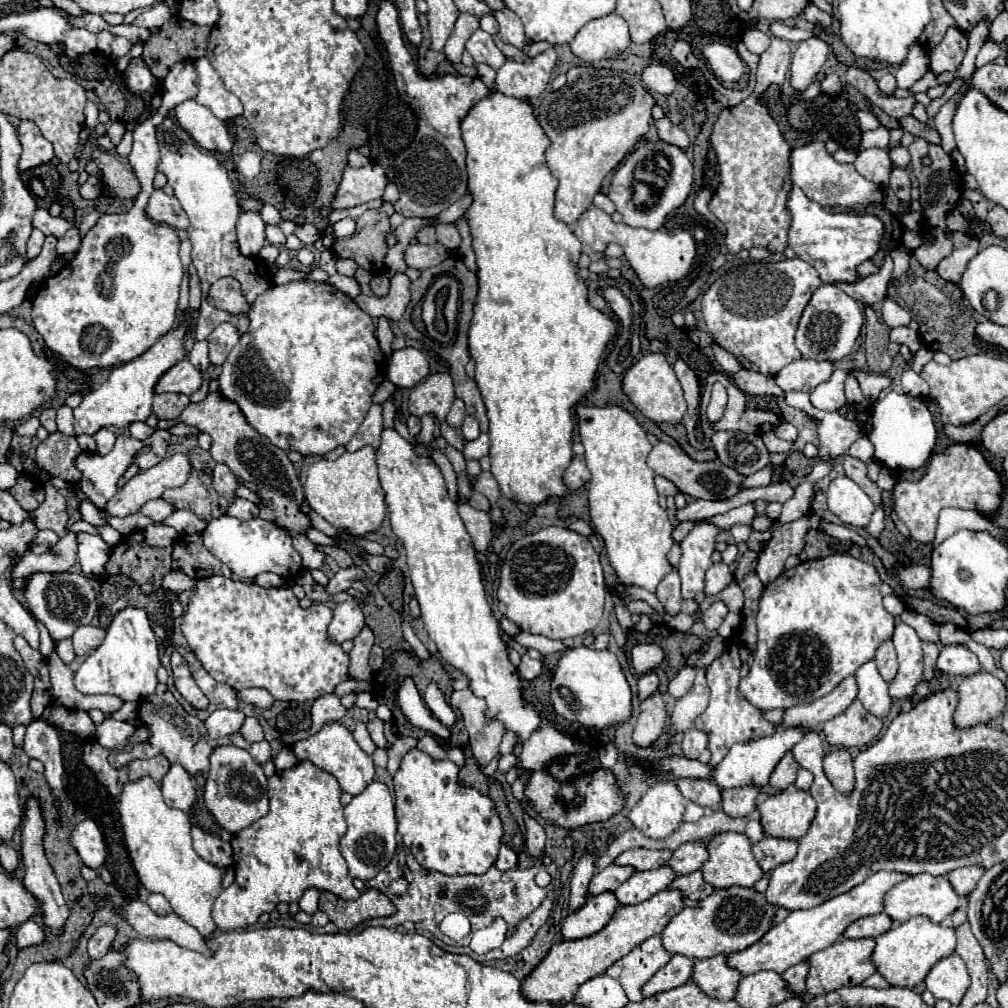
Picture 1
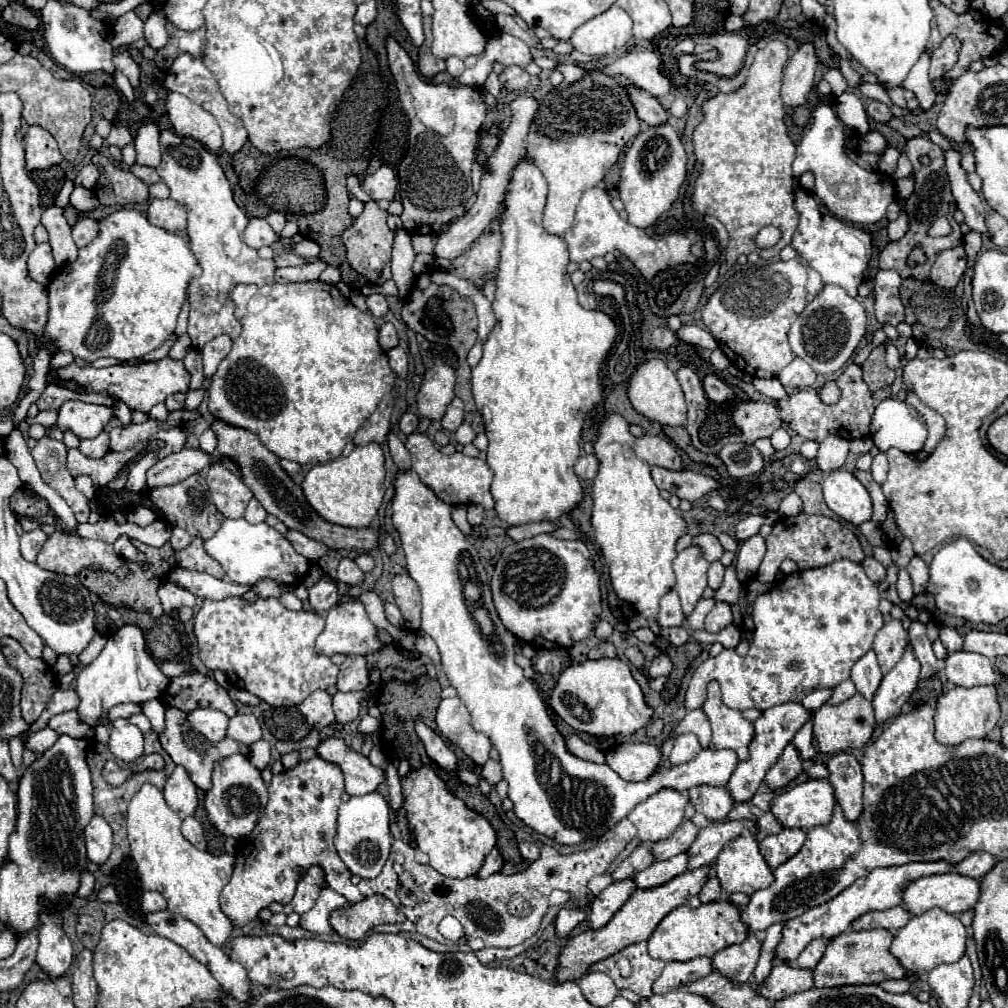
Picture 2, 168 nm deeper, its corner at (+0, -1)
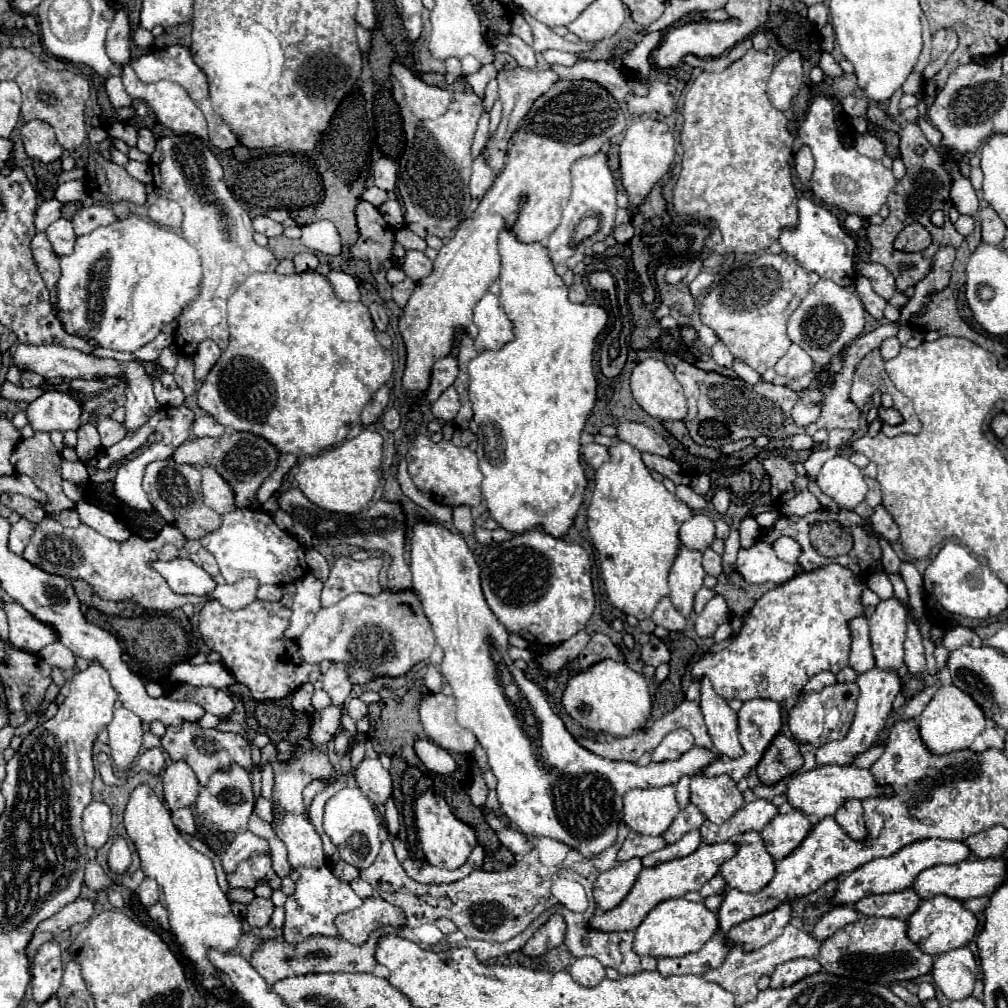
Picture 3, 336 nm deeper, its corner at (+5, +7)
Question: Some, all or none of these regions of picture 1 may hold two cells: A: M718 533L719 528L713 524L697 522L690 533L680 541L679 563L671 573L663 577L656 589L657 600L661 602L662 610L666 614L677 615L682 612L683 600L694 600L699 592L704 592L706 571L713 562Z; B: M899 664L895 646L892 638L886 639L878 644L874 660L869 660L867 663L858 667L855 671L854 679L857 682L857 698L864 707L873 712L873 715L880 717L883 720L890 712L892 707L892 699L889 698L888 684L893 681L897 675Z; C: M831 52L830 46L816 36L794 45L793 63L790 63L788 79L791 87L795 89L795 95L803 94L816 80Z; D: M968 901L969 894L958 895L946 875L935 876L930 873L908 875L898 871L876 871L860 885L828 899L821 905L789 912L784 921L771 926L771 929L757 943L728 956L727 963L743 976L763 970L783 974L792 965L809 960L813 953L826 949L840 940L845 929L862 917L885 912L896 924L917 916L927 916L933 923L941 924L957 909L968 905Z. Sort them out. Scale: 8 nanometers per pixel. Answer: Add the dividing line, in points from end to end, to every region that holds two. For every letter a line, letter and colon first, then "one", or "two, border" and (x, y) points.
A: two, border (674, 569), (677, 571), (680, 580), (680, 594), (684, 599)
B: two, border (874, 659), (878, 673), (888, 683)
C: one
D: two, border (910, 875), (897, 882), (884, 895), (884, 911)

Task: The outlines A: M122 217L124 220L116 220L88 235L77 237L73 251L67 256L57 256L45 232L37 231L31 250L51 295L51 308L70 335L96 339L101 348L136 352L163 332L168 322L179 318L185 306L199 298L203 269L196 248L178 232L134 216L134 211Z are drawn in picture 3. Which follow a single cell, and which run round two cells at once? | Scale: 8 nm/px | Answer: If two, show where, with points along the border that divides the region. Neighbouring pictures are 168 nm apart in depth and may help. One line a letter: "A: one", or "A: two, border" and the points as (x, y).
A: two, border (59, 257), (60, 274), (56, 285), (55, 303), (58, 307), (57, 314)

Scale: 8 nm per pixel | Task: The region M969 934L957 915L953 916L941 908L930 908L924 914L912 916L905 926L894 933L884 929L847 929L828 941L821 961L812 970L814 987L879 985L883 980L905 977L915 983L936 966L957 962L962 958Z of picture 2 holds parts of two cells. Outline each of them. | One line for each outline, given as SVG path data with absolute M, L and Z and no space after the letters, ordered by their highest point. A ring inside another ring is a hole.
M930 908L924 914L912 916L909 922L894 932L890 952L906 970L906 977L915 983L924 974L941 964L957 962L965 955L966 931L961 921L941 908Z
M847 929L828 941L826 950L812 970L814 987L834 988L845 985L878 984L887 979L906 977L904 970L890 952L894 933L884 929L851 930Z

